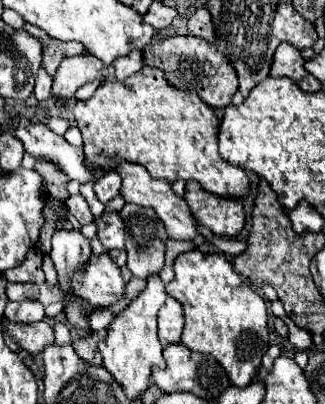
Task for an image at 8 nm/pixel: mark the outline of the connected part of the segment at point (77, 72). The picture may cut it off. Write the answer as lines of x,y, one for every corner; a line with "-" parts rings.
79,54
73,58
65,58
57,70
57,76
53,80
53,96
57,98
73,98
77,88
81,88
87,82
99,80
101,76
107,76
111,66
95,60
95,56

